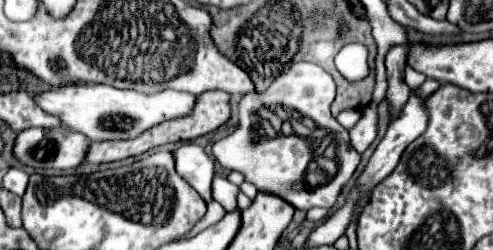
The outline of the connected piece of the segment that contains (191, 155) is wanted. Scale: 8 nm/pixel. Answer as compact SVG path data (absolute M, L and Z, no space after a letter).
M193 142L181 144L173 150L177 174L193 186L205 202L211 202L211 180L215 176L215 162L205 154L205 150Z

